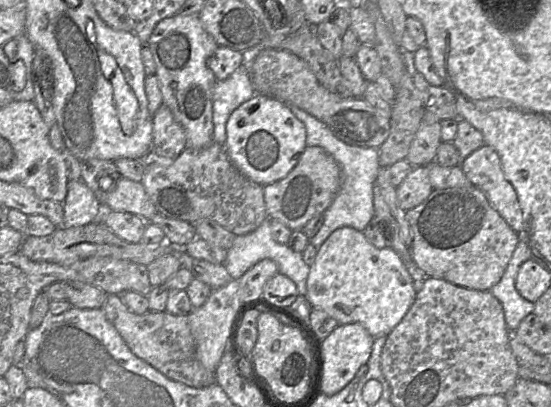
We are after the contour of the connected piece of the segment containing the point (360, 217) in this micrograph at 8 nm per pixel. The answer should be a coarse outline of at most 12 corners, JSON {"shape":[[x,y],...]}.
{"shape":[[295,105],[306,145],[341,169],[340,187],[309,243],[340,227],[363,231],[375,215],[379,148],[347,144]]}

